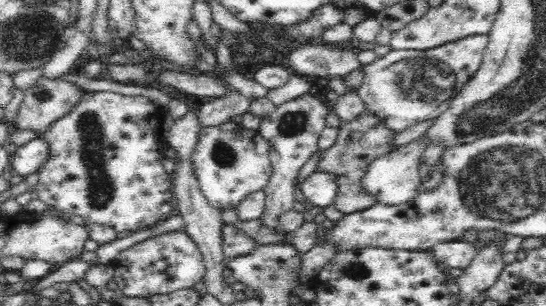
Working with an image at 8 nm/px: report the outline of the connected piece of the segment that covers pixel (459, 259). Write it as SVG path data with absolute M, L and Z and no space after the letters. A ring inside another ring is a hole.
M461 239L451 242L439 243L437 246L428 248L428 253L432 253L434 261L438 261L438 264L442 266L445 264L446 268L461 268L465 269L470 266L472 259L478 254L478 250L471 243L462 241Z

